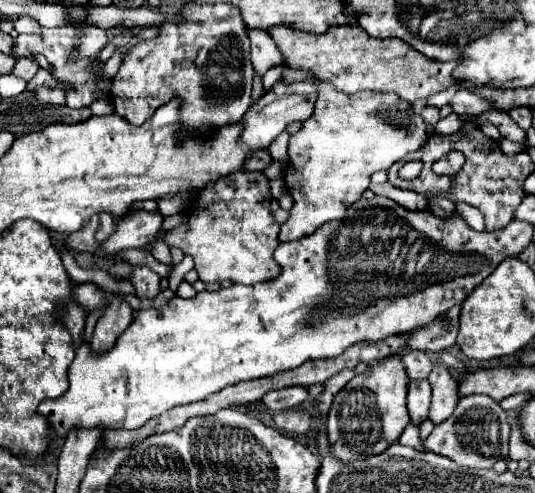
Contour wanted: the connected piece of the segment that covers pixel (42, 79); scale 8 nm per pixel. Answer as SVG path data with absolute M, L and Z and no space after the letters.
M40 68L40 70L36 72L36 76L28 82L28 88L36 88L36 86L60 86L60 84L50 76L48 70Z

